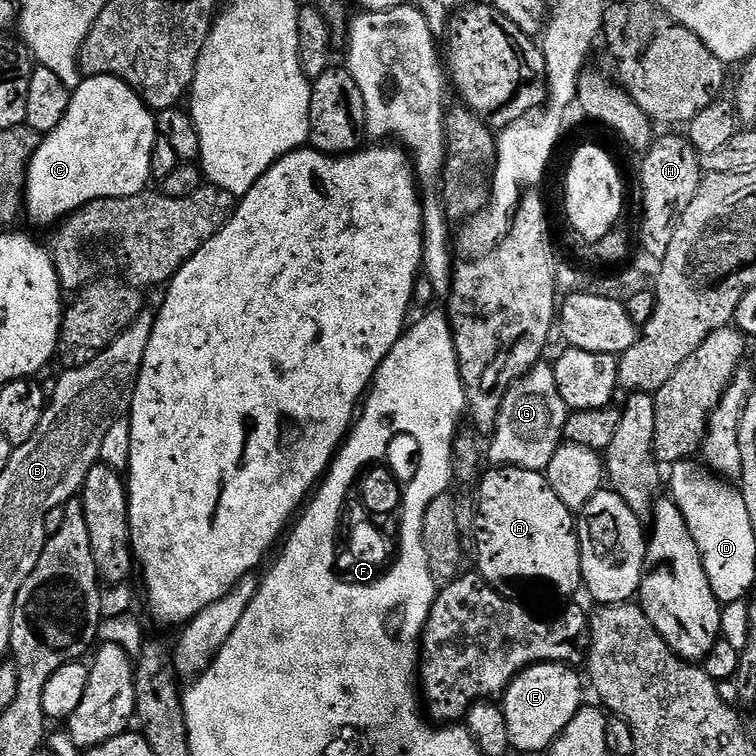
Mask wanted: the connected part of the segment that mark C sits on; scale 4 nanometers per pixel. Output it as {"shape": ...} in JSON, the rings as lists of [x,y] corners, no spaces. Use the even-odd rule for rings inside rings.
{"shape":[[[89,76],[81,79],[80,85],[72,92],[72,97],[62,122],[58,122],[58,126],[54,126],[54,130],[41,139],[40,144],[36,147],[35,154],[32,155],[32,160],[28,164],[28,175],[24,185],[23,198],[23,203],[26,205],[26,216],[28,212],[29,218],[36,224],[53,223],[52,225],[55,225],[63,220],[65,216],[72,215],[82,206],[86,206],[95,200],[113,200],[123,196],[137,196],[139,192],[143,192],[149,187],[148,179],[152,176],[152,151],[156,148],[156,142],[158,144],[156,117],[152,109],[140,99],[140,95],[129,84],[113,76]]]}

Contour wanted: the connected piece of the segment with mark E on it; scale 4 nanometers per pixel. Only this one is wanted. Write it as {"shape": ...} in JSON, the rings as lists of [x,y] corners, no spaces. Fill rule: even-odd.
{"shape":[[[563,662],[534,664],[513,678],[502,694],[506,730],[513,749],[520,752],[543,753],[566,730],[566,726],[578,714],[584,700],[584,684],[575,667]]]}

